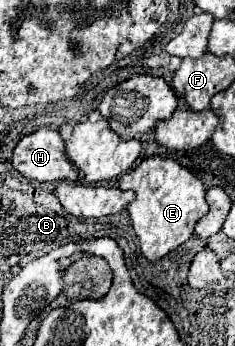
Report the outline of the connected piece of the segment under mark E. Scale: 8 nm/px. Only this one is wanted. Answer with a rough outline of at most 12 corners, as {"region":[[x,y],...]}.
{"region":[[168,158],[122,174],[142,254],[184,244],[208,212],[204,186]]}

